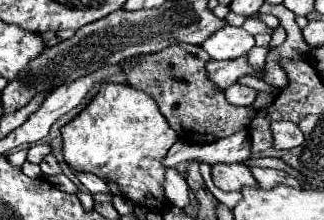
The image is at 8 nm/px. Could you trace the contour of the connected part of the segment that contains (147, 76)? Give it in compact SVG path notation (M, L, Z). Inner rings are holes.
M171 44L161 52L133 58L133 68L125 68L127 82L133 88L153 96L169 126L179 134L181 140L187 140L191 144L211 144L219 138L231 136L247 128L257 114L253 106L229 104L223 92L217 92L217 88L213 88L213 82L205 72L205 64L209 60L209 54L199 46Z

